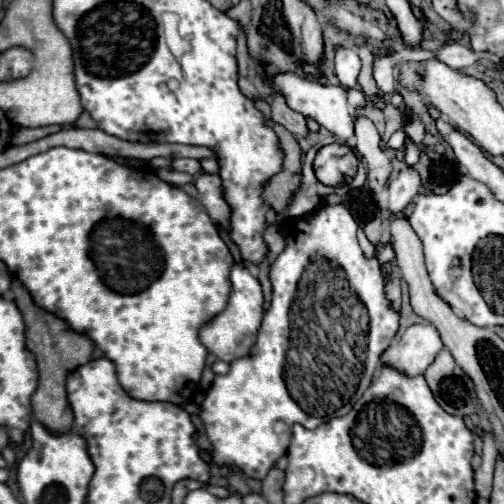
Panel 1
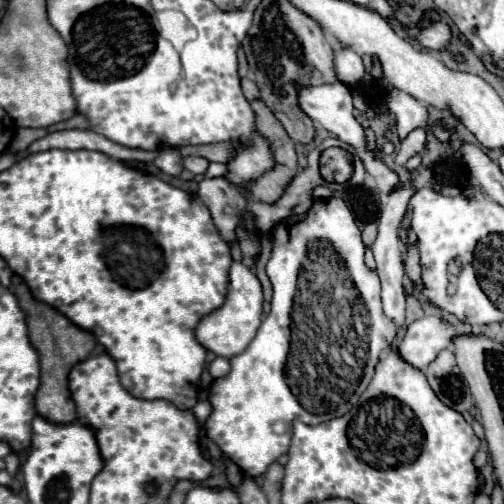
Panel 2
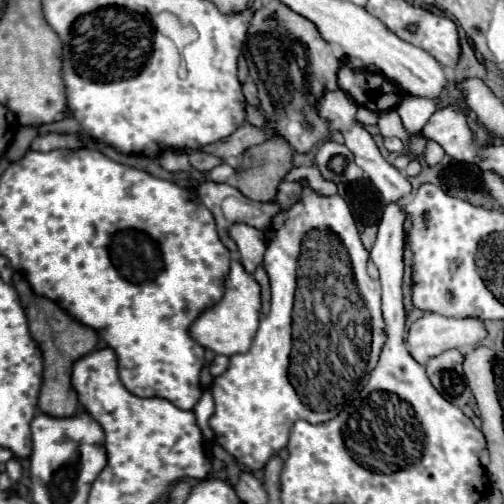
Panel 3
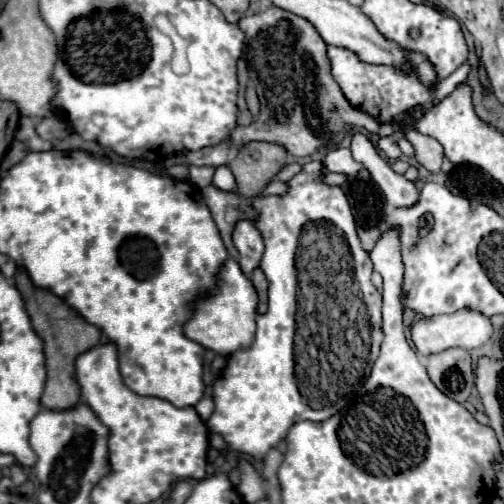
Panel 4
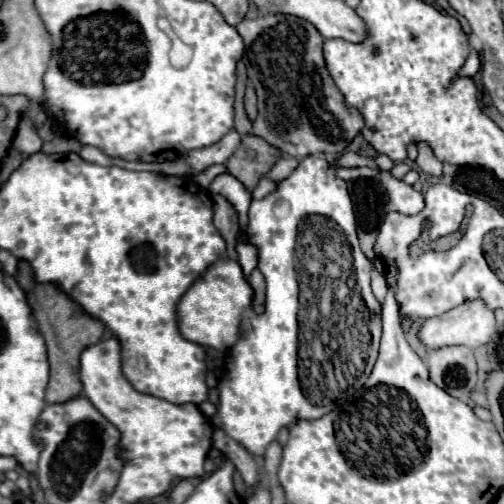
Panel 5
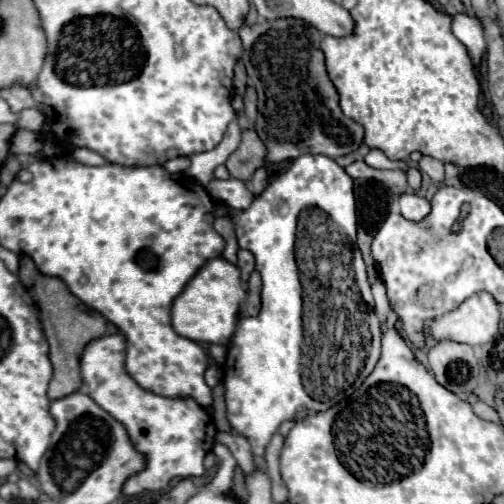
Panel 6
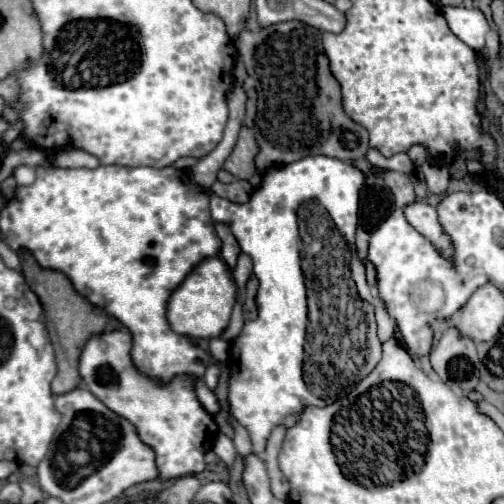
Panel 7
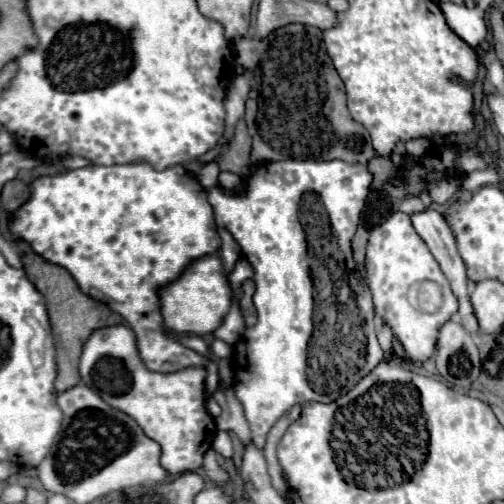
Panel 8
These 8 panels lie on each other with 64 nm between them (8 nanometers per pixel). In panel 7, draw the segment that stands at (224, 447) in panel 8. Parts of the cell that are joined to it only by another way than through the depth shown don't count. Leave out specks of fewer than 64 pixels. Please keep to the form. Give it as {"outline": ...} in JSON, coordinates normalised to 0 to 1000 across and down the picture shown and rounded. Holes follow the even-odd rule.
{"outline":[[[437,861],[437,865],[429,869],[425,897],[429,897],[429,905],[444,917],[448,933],[456,933],[456,929],[460,929],[460,921],[464,921],[464,909],[468,909],[468,893],[464,893],[464,885],[460,885],[460,873],[456,873],[452,865]]]}

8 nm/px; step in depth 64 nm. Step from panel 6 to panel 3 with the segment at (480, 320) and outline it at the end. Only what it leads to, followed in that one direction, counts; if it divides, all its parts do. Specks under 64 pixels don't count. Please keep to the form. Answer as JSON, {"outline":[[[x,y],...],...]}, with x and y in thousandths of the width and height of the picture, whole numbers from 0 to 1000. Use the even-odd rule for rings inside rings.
{"outline":[[[841,623],[837,631],[829,631],[810,659],[806,671],[806,687],[813,706],[829,718],[829,722],[845,722],[853,710],[869,706],[881,694],[893,690],[937,690],[948,687],[956,679],[956,671],[964,667],[964,655],[956,647],[952,635],[937,635],[937,631],[889,631],[889,627],[873,627],[873,623]]]}

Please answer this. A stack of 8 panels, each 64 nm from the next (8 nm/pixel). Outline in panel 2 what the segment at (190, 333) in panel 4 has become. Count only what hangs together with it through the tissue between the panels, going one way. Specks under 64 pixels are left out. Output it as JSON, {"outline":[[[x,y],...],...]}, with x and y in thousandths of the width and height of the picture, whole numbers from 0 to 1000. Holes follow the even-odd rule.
{"outline":[[[464,520],[456,532],[456,571],[440,611],[417,619],[389,647],[389,675],[429,706],[456,714],[456,687],[472,687],[480,679],[480,655],[472,647],[512,647],[520,639],[520,567],[480,520]]]}

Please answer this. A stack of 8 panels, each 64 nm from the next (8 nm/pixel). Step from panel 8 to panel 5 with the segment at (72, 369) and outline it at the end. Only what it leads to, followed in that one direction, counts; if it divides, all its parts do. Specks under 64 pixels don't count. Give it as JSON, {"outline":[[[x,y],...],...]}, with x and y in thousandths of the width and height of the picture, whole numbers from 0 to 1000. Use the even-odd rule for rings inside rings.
{"outline":[[[48,516],[36,520],[32,560],[52,579],[56,603],[60,603],[67,631],[71,631],[71,643],[75,643],[75,659],[91,675],[95,718],[99,718],[99,758],[91,770],[91,798],[95,802],[135,798],[163,778],[163,762],[159,762],[155,734],[151,734],[155,730],[155,702],[171,687],[198,679],[198,671],[206,663],[206,643],[198,643],[190,631],[167,623],[167,615],[147,595],[127,587],[127,579],[119,579],[119,571],[111,571],[107,563],[71,560],[63,548],[60,524]]]}

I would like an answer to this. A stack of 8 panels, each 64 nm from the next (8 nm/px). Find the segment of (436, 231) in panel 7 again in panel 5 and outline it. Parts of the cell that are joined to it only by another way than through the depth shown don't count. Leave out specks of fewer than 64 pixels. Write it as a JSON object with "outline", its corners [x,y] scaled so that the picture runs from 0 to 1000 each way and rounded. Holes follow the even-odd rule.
{"outline":[[[750,333],[750,357],[766,373],[770,393],[790,421],[825,425],[833,421],[833,413],[841,413],[841,389],[829,377],[821,377],[821,369],[806,365],[802,357],[782,353],[778,341]]]}

